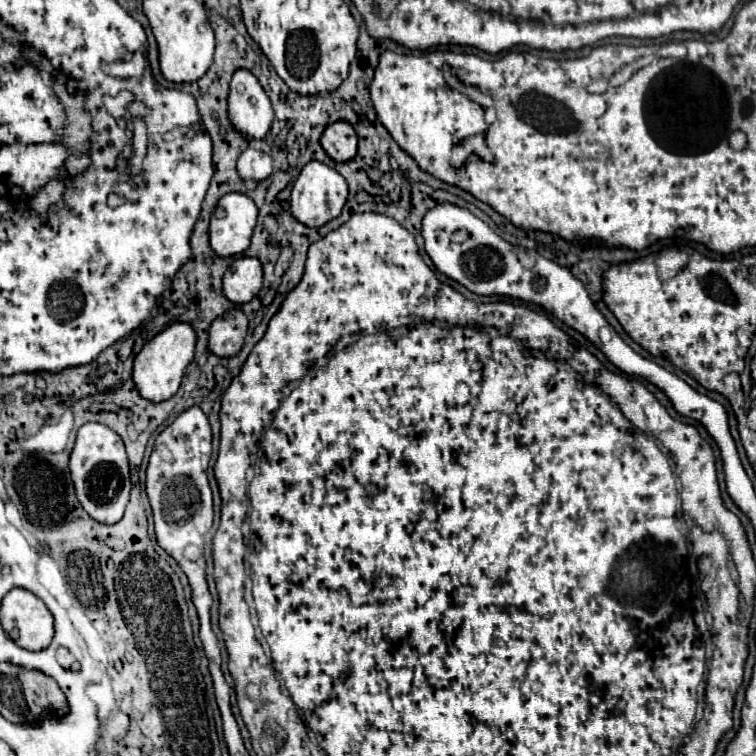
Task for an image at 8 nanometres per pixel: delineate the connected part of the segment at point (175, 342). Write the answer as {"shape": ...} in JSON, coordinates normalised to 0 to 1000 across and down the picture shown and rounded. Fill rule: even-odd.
{"shape":[[[229,426],[210,442],[205,442],[187,460],[187,466],[179,471],[179,481],[176,481],[176,505],[192,529],[216,532],[216,529],[224,529],[237,516],[239,503],[245,497],[245,487],[253,481],[253,476],[258,471],[258,452],[261,452],[261,442],[255,439],[253,429]]]}

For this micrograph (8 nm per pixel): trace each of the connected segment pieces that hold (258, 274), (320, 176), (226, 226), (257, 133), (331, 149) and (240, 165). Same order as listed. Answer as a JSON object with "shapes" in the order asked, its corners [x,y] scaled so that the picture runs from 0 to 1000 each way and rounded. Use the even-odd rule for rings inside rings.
{"shapes":[[[[313,341],[306,347],[295,365],[295,389],[311,402],[329,399],[348,373],[348,354],[340,341]]],[[[409,214],[393,233],[388,251],[385,251],[385,283],[409,302],[422,302],[435,291],[446,288],[459,265],[459,241],[456,235],[427,214]]],[[[319,254],[298,257],[287,267],[276,299],[276,320],[284,336],[308,339],[324,333],[332,320],[340,283],[343,278],[329,259]]],[[[316,90],[306,106],[303,156],[329,185],[348,185],[361,161],[358,132],[332,93]]],[[[446,159],[430,169],[425,193],[443,214],[462,214],[472,204],[472,177],[462,161]]],[[[329,193],[313,212],[313,225],[321,233],[321,238],[351,238],[361,228],[361,212],[353,204],[353,198],[345,198],[343,193]]]]}

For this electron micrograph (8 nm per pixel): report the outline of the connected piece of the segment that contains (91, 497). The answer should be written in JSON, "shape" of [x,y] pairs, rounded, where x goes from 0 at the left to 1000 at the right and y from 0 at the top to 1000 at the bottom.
{"shape":[[[131,558],[110,561],[102,571],[102,582],[94,598],[91,624],[99,640],[102,661],[123,688],[134,693],[152,693],[160,688],[173,651],[171,614],[160,577]]]}

